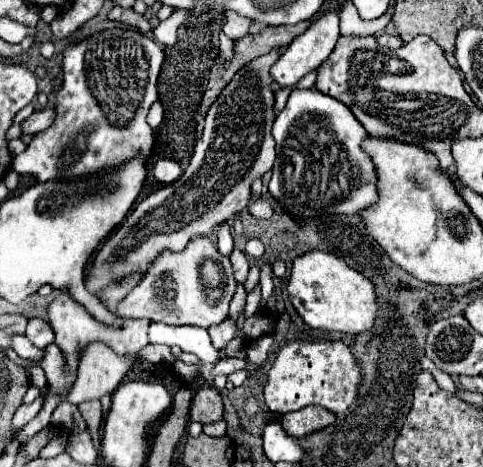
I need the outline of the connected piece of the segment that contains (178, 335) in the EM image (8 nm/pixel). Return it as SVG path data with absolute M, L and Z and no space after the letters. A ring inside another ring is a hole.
M151 324L149 340L153 344L167 344L179 346L183 352L195 354L201 362L217 362L219 352L213 348L211 338L205 328L197 326L165 326L165 324Z

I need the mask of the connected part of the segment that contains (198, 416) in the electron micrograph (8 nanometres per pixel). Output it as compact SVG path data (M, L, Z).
M201 386L191 402L191 420L209 424L223 418L223 402L219 390L213 386Z

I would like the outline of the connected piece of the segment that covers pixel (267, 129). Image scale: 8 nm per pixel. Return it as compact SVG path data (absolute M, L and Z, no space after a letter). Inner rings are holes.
M277 50L259 56L243 66L223 88L207 112L203 136L197 140L191 162L181 178L141 200L95 254L93 270L85 270L85 286L91 294L99 294L113 278L121 278L129 270L147 274L163 250L183 250L191 238L207 236L217 224L231 220L247 208L253 180L271 170L275 162L275 140L271 136L275 116L269 70L277 58Z

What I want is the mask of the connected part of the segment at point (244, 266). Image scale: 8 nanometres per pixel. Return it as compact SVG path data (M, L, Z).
M235 248L229 260L231 260L233 270L235 270L235 280L237 280L239 284L245 284L245 280L247 280L247 276L249 276L249 260L247 260L247 256Z

